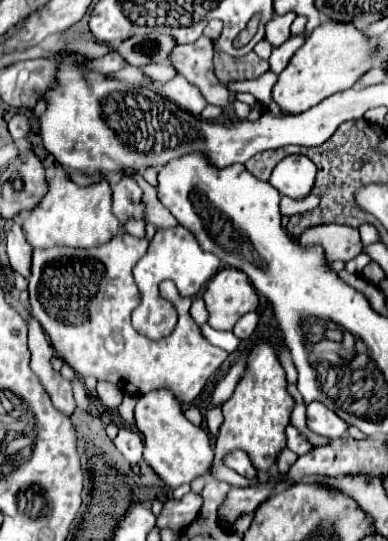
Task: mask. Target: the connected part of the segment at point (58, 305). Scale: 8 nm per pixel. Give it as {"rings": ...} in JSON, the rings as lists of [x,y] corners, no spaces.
{"rings":[[[126,233],[126,235],[116,235],[112,241],[100,245],[100,247],[92,247],[92,249],[70,249],[70,247],[36,249],[34,255],[32,255],[32,275],[30,275],[30,287],[28,287],[28,291],[30,291],[30,307],[32,307],[32,315],[40,321],[44,333],[46,333],[48,339],[52,341],[52,347],[58,351],[58,355],[60,355],[80,377],[92,375],[92,377],[96,377],[98,381],[108,381],[108,383],[116,385],[120,391],[124,391],[124,393],[128,393],[128,395],[144,395],[144,393],[154,391],[154,389],[168,389],[168,391],[172,391],[172,393],[176,395],[176,399],[178,399],[182,405],[188,405],[188,403],[192,403],[192,401],[198,397],[198,393],[202,391],[202,387],[206,385],[206,381],[210,379],[210,375],[224,363],[224,359],[228,357],[228,353],[226,353],[224,349],[220,349],[220,347],[210,345],[210,343],[202,337],[200,327],[198,327],[198,325],[194,323],[194,319],[190,317],[192,299],[190,299],[190,297],[180,297],[174,283],[170,280],[166,280],[160,284],[160,296],[163,299],[172,301],[174,307],[176,307],[176,311],[178,311],[178,325],[176,325],[176,329],[174,329],[168,337],[164,337],[164,339],[160,339],[160,341],[152,341],[152,339],[148,339],[148,337],[136,333],[136,329],[134,329],[132,323],[130,323],[130,313],[132,313],[132,311],[136,309],[136,305],[140,303],[140,293],[138,293],[138,287],[136,287],[136,283],[134,283],[134,279],[132,279],[132,269],[134,269],[134,265],[140,261],[140,257],[146,253],[148,245],[150,245],[148,239],[138,239],[138,237],[132,237],[132,235]]]}

